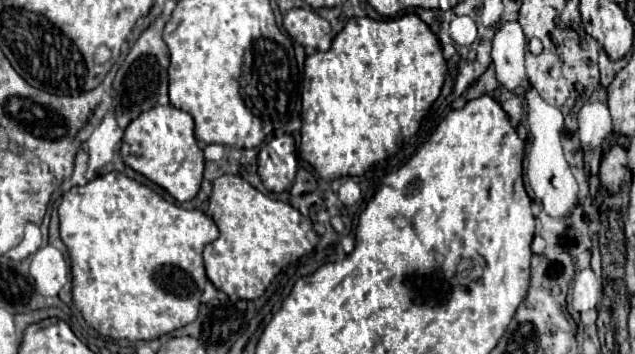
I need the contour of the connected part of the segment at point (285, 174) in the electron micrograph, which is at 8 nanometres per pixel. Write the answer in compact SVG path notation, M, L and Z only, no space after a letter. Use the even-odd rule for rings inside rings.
M284 134L267 142L257 157L258 174L271 192L291 188L298 167L298 151L293 137Z

